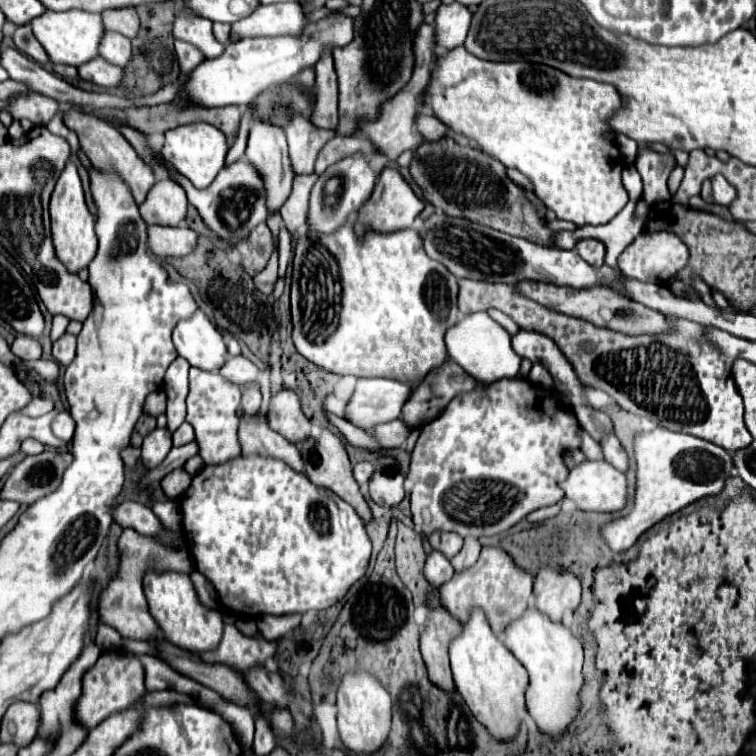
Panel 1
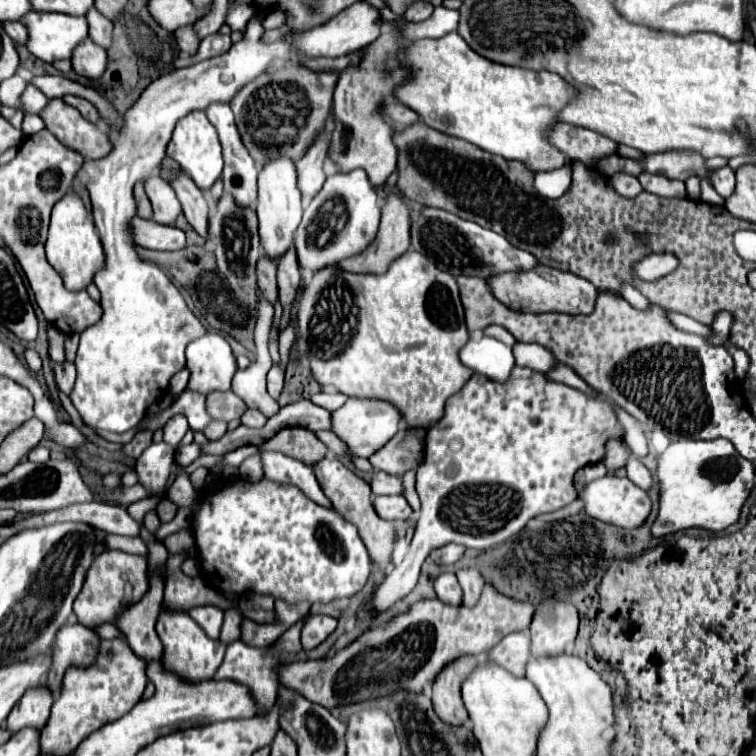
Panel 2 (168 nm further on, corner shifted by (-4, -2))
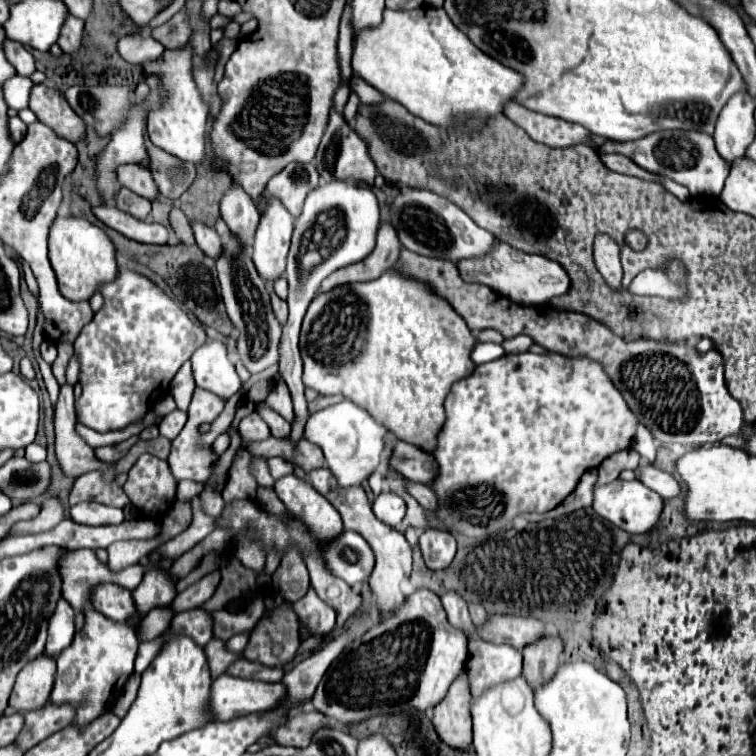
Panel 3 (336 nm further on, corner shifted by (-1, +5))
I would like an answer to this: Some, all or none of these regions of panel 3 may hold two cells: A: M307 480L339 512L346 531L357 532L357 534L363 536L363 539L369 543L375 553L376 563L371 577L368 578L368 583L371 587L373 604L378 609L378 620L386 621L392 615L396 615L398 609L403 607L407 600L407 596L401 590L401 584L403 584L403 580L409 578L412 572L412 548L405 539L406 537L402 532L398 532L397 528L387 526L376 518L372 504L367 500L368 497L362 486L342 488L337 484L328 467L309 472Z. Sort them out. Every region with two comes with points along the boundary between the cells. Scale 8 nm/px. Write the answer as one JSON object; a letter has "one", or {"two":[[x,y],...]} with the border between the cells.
{"A":"one"}

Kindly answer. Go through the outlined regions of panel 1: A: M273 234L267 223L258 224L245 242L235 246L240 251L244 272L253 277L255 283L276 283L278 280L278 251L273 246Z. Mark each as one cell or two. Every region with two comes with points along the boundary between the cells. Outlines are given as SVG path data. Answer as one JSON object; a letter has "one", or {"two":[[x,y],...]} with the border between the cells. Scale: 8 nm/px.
{"A":{"two":[[274,246],[267,259],[267,264],[253,278]]}}

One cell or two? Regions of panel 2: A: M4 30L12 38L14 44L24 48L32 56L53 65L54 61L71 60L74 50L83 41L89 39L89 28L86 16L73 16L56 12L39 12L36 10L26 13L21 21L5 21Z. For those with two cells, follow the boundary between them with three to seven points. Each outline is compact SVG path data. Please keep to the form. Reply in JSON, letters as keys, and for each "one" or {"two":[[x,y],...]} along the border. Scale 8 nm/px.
{"A":{"two":[[21,20],[26,27],[24,47]]}}

